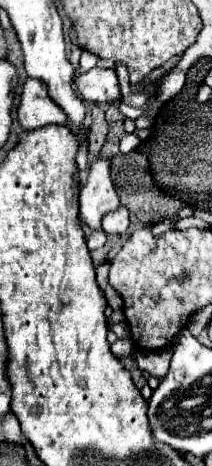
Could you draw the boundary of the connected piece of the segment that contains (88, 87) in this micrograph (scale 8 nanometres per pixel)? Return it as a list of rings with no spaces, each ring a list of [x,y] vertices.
[[[70,30],[69,37],[72,42],[72,53],[70,53],[70,63],[74,67],[74,89],[80,93],[82,99],[90,101],[90,103],[112,103],[116,99],[120,99],[120,89],[118,89],[118,79],[116,73],[112,69],[90,69],[86,73],[80,73],[78,69],[80,59],[80,49],[74,31]]]

